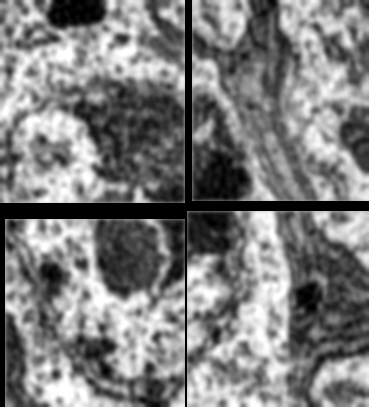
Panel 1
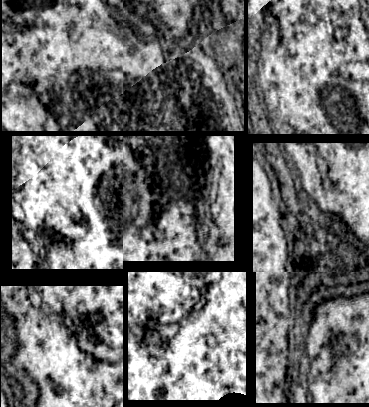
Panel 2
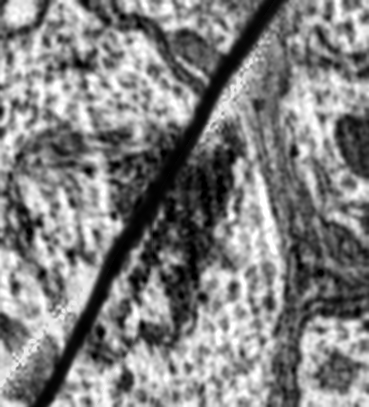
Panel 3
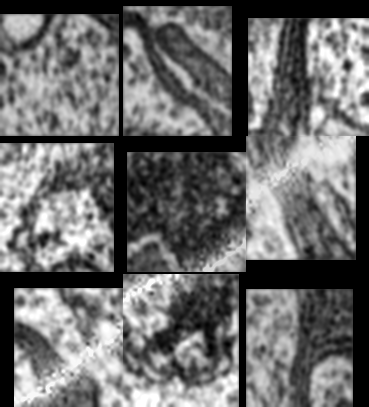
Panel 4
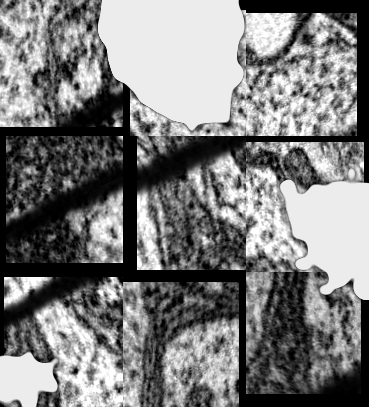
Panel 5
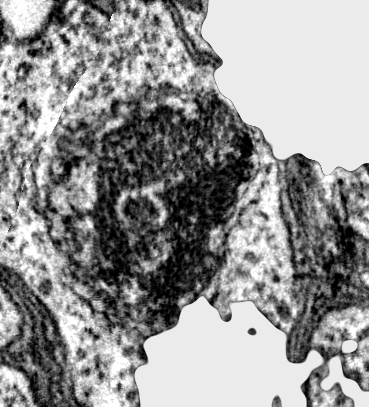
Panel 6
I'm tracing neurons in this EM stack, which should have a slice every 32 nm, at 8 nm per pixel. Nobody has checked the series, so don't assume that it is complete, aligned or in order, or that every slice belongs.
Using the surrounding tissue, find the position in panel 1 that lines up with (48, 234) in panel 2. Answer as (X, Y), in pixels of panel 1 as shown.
(54, 273)

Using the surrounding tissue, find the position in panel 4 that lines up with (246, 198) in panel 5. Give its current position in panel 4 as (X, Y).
(113, 77)

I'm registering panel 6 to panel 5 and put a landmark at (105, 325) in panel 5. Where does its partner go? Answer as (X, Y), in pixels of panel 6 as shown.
(118, 320)

